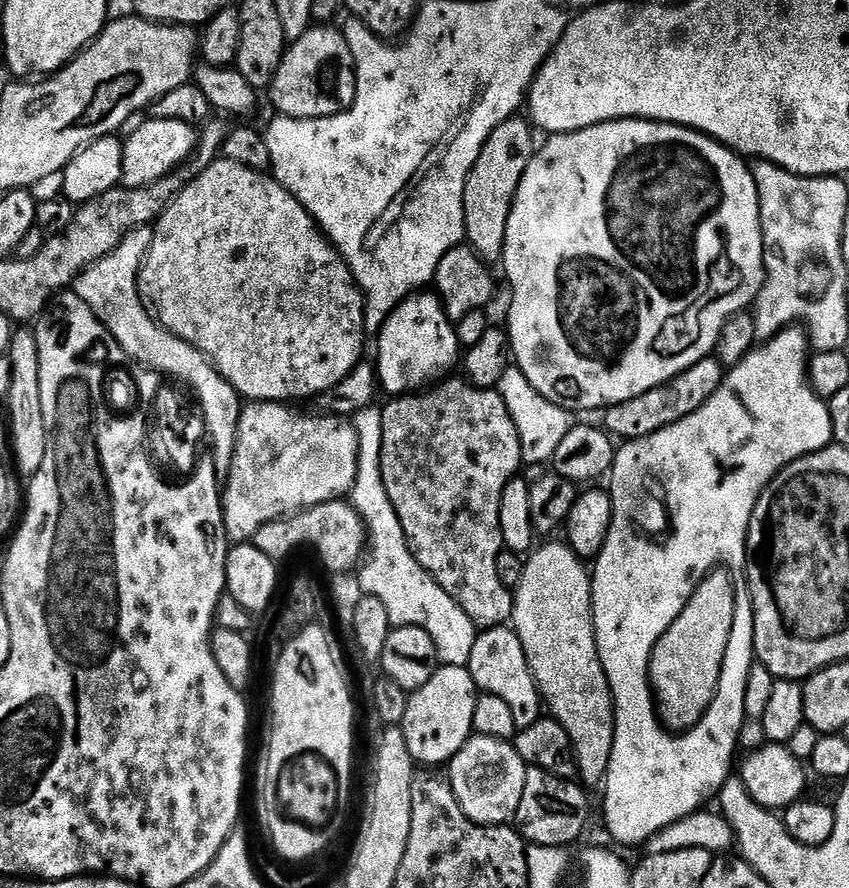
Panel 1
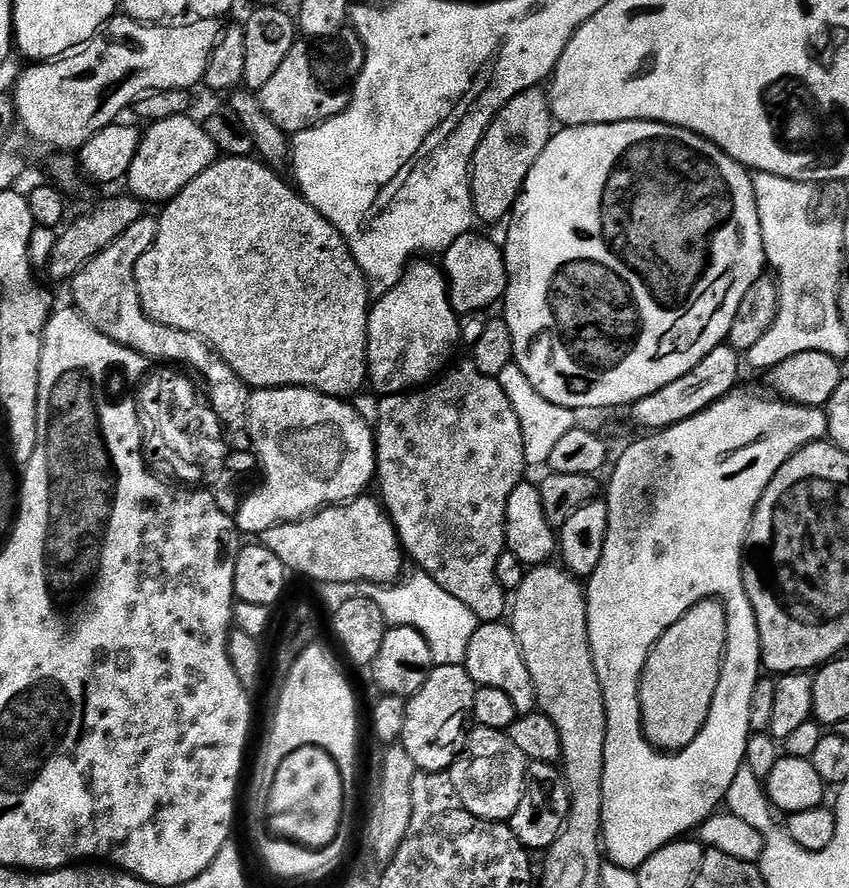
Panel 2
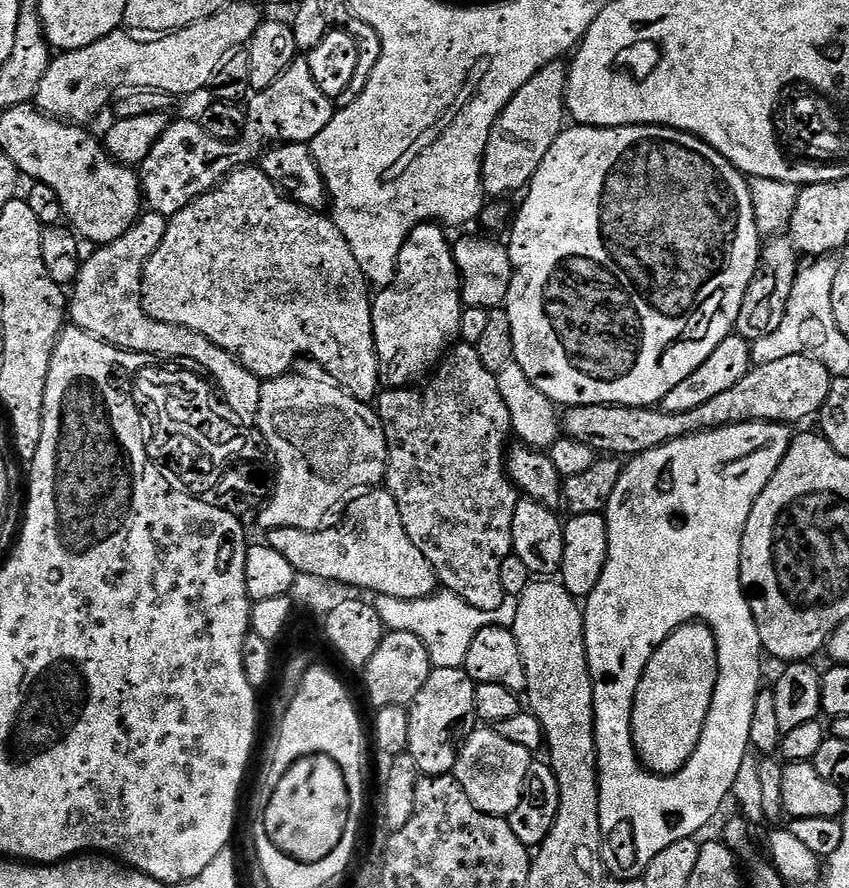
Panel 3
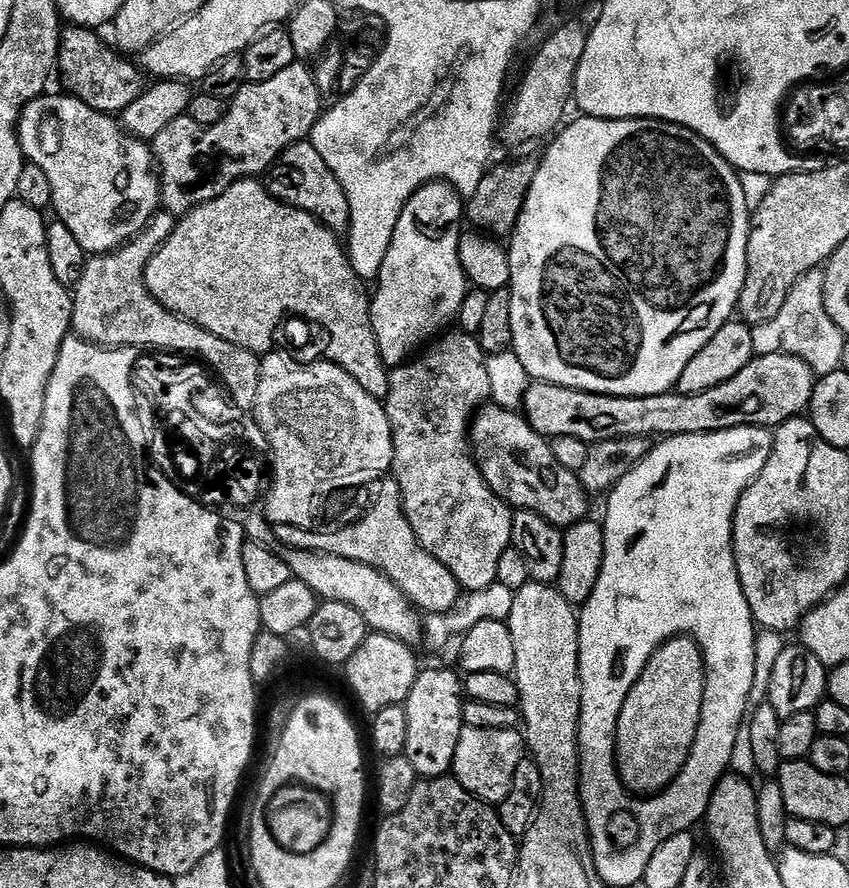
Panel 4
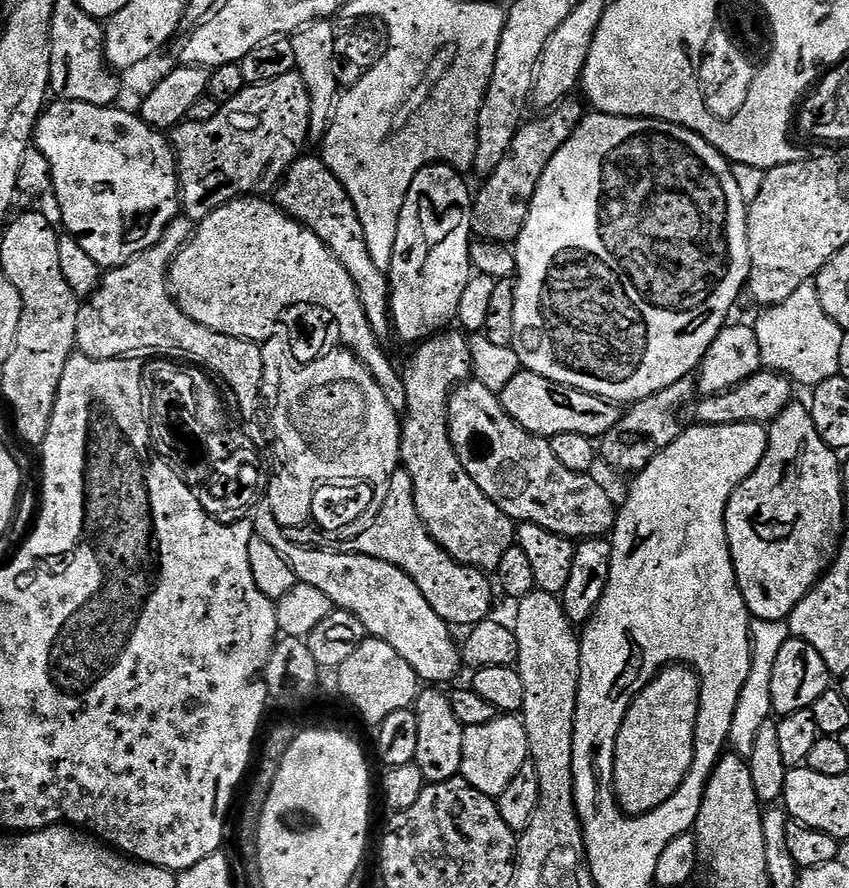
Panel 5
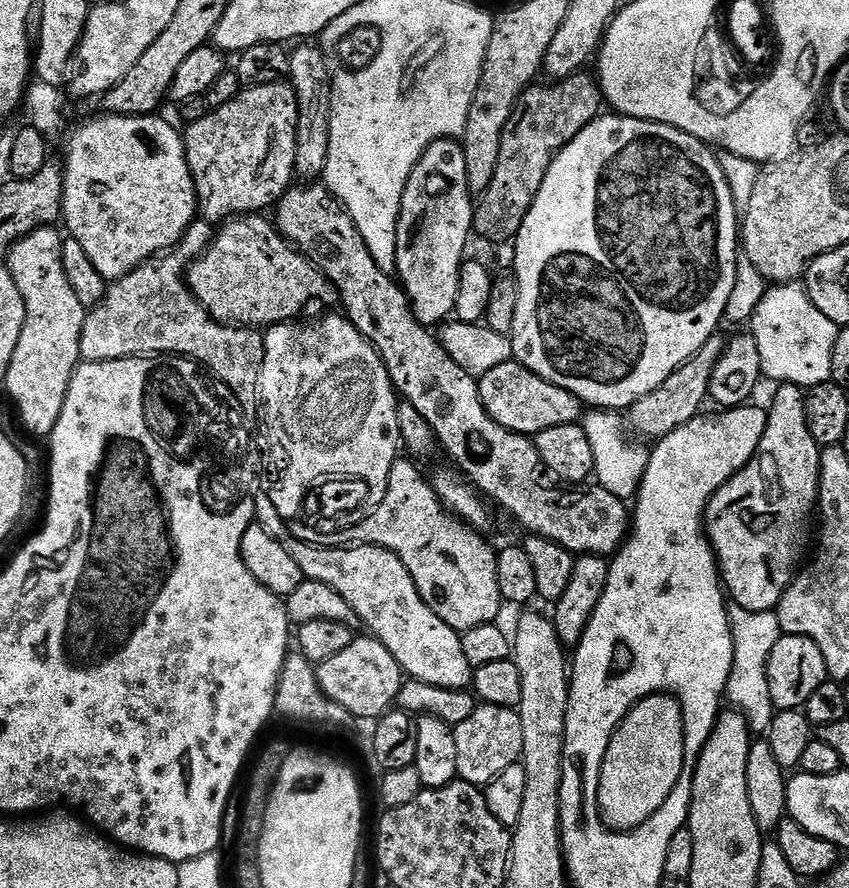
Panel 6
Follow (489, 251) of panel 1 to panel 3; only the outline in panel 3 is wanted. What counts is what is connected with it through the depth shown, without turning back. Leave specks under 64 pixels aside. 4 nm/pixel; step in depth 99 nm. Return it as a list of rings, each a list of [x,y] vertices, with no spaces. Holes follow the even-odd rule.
[[[557,62],[542,66],[542,70],[538,70],[538,74],[534,74],[534,78],[530,78],[530,82],[526,82],[526,86],[522,86],[522,90],[514,94],[514,98],[510,98],[510,102],[494,122],[480,167],[480,177],[489,197],[508,198],[504,196],[527,189],[538,166],[542,166],[542,158],[546,158],[550,146],[554,146],[554,142],[564,131],[564,95],[568,85],[568,68],[562,65],[563,63]]]

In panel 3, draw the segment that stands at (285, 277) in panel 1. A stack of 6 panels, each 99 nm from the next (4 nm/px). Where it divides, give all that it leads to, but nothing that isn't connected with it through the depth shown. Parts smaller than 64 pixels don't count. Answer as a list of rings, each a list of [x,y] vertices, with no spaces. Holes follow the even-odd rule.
[[[260,167],[237,168],[215,190],[202,194],[198,199],[189,202],[181,212],[170,217],[166,238],[162,238],[158,250],[150,254],[140,279],[140,299],[144,301],[145,310],[155,320],[177,324],[210,338],[218,346],[222,346],[222,350],[238,358],[238,362],[242,362],[246,370],[259,376],[261,381],[273,380],[275,376],[289,375],[293,371],[292,363],[295,362],[296,355],[299,352],[309,352],[325,368],[323,371],[341,388],[345,388],[351,396],[365,402],[375,401],[382,391],[382,385],[372,329],[373,297],[370,292],[368,296],[370,281],[362,274],[362,266],[358,266],[358,258],[354,258],[354,250],[350,250],[346,238],[342,238],[342,230],[338,230],[338,226],[327,215],[320,215],[324,214],[289,200],[279,188],[274,186],[274,182],[270,182],[270,178],[266,178],[266,174]]]

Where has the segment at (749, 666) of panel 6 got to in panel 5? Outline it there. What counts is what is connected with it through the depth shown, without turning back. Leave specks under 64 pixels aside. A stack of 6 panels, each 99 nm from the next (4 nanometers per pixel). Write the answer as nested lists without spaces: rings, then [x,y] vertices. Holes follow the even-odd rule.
[[[753,619],[750,624],[752,638],[752,661],[750,674],[746,684],[742,686],[742,694],[738,694],[738,706],[734,710],[734,722],[730,726],[728,744],[737,756],[747,758],[754,751],[754,741],[758,734],[758,726],[773,715],[772,699],[770,698],[770,674],[774,670],[774,662],[778,659],[778,650],[786,646],[790,639],[788,625],[783,620]]]

